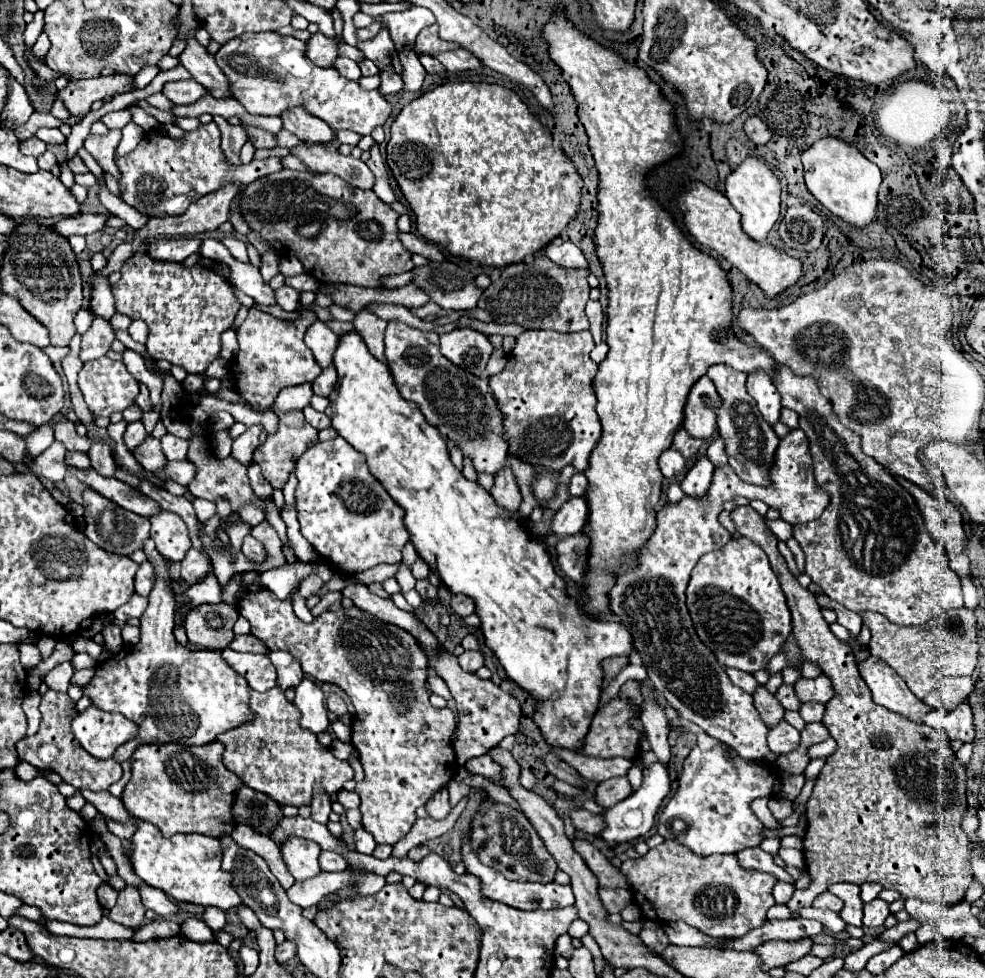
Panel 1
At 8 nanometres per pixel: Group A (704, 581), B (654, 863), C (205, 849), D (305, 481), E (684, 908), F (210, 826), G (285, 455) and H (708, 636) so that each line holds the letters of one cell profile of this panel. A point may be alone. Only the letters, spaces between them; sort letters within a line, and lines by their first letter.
A H
B E
C
D
F
G

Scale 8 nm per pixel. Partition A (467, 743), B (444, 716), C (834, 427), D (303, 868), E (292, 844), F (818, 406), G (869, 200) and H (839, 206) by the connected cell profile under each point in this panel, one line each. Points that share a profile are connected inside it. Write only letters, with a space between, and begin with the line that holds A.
A
B
C F
D E
G H

